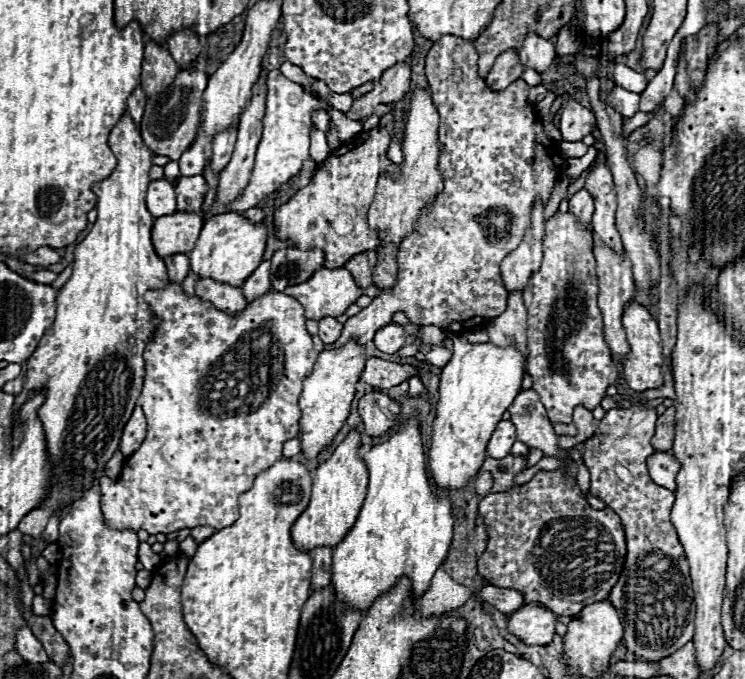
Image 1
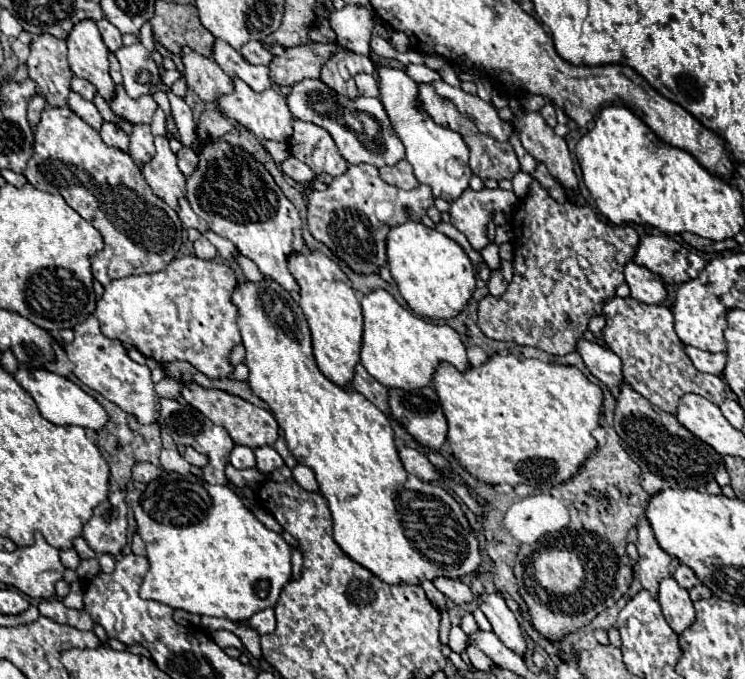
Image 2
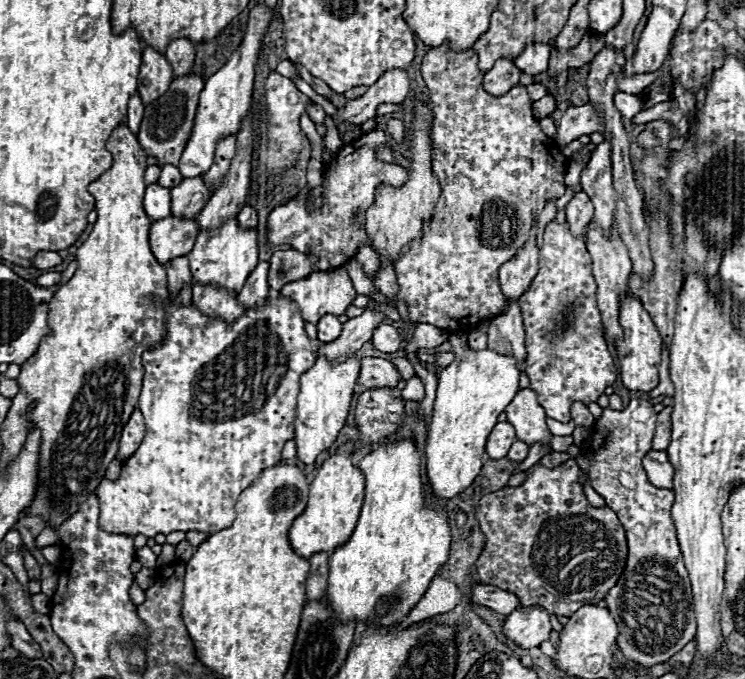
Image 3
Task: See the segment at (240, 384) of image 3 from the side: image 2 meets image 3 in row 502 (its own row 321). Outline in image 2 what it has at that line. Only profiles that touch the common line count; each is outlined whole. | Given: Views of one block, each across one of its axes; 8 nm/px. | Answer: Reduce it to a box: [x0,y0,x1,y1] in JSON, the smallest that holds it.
[94,256,240,378]

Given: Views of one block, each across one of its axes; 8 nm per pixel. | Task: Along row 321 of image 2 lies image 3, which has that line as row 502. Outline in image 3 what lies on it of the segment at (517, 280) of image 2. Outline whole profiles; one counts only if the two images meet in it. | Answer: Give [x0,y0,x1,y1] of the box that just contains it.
[476,460,626,616]

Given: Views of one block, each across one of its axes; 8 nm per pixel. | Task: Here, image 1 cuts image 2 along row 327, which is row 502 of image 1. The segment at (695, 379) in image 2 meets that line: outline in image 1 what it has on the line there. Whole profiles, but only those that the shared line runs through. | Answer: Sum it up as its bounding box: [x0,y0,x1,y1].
[574,402,694,662]

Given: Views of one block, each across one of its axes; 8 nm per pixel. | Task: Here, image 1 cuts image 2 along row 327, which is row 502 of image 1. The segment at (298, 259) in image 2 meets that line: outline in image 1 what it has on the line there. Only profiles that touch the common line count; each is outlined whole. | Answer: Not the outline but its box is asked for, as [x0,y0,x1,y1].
[292,432,368,552]

